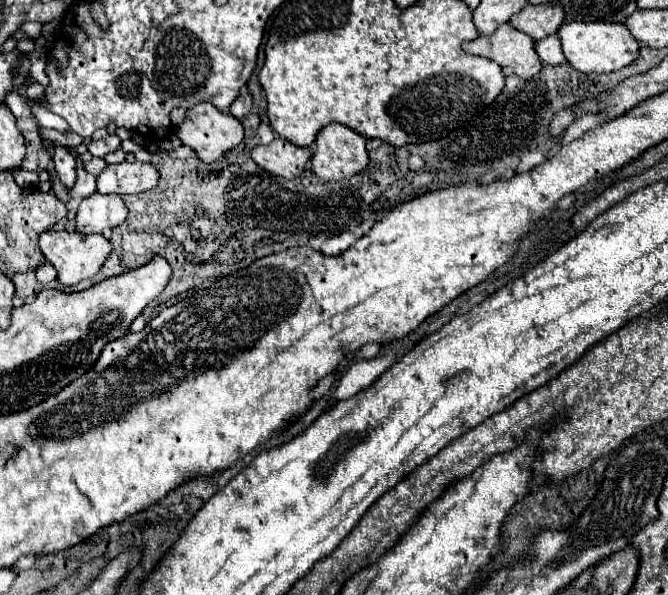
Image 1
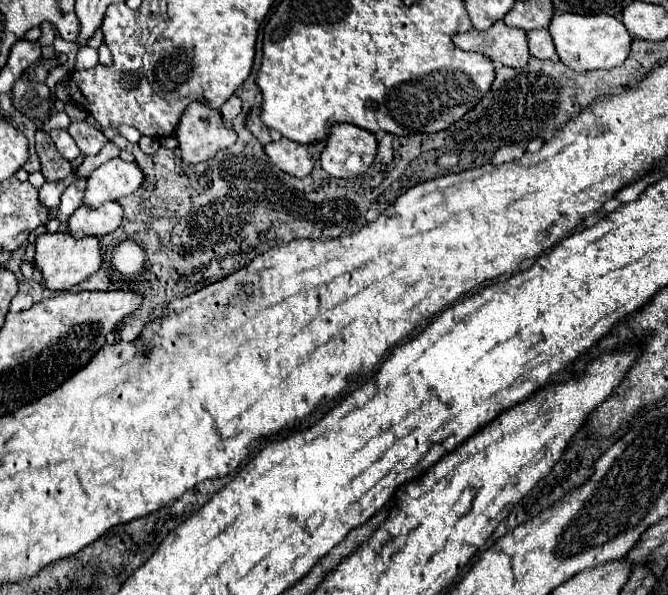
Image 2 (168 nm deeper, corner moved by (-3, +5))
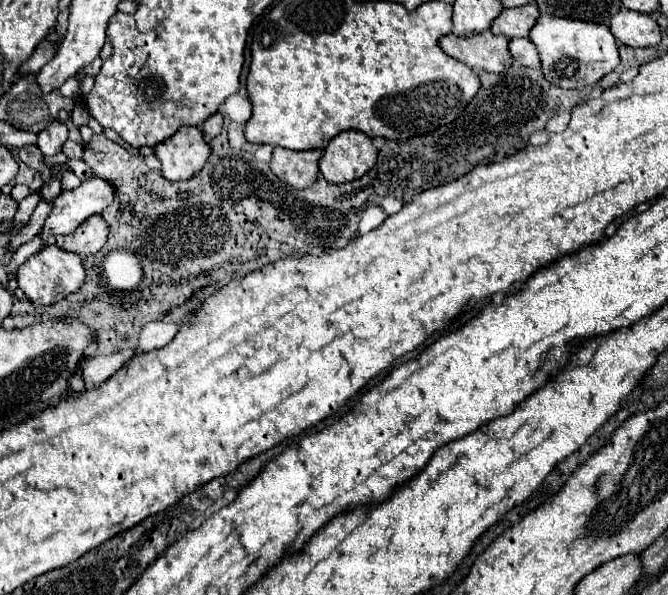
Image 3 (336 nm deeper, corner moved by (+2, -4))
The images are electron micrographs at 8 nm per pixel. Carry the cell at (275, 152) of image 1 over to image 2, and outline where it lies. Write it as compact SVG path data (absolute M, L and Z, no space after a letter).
M281 137L279 141L269 143L265 147L265 153L269 155L271 163L275 163L281 171L295 177L307 177L313 171L315 163L319 161L323 147L325 147L323 141L313 145L301 145Z

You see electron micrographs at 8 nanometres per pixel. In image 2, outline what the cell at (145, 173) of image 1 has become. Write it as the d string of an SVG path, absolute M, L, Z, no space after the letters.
M119 157L99 165L87 179L83 205L97 209L105 201L117 201L139 189L145 175L135 163L125 163Z

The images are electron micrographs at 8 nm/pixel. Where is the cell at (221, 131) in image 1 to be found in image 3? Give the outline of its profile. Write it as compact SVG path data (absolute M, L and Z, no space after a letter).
M184 126L172 138L154 146L162 162L162 176L168 180L188 180L200 172L210 156L210 144L198 126Z

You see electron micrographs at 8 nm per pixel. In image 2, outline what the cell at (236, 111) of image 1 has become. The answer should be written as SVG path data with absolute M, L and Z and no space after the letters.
M233 95L223 107L221 107L221 117L225 123L231 123L237 115L241 113L241 99L237 95Z

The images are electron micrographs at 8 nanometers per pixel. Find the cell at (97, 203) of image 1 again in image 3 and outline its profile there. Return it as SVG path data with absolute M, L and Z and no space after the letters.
M96 214L96 216L90 216L84 224L80 224L76 232L68 236L56 236L56 244L62 250L76 252L80 256L90 256L90 254L96 254L106 244L108 232L110 232L108 222L100 214Z

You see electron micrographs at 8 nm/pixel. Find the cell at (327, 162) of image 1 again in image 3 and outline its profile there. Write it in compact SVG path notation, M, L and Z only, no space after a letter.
M344 130L330 140L320 160L322 176L332 184L352 182L376 164L376 148L368 136Z

